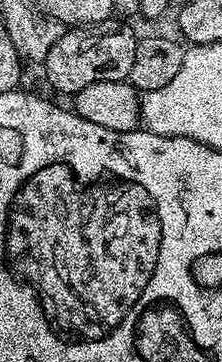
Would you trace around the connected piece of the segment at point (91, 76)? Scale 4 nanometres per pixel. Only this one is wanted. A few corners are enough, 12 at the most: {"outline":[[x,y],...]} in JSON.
{"outline":[[112,17],[64,30],[41,64],[74,97],[126,80],[139,39]]}

